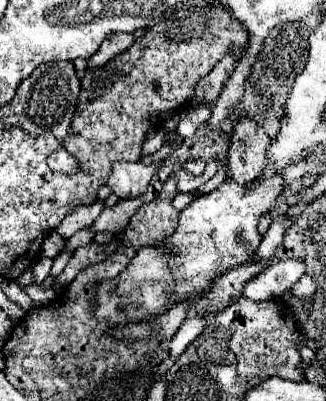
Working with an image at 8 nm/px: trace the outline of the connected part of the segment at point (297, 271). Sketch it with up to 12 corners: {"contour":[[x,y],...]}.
{"contour":[[273,258],[243,288],[249,300],[271,300],[291,290],[305,262]]}

